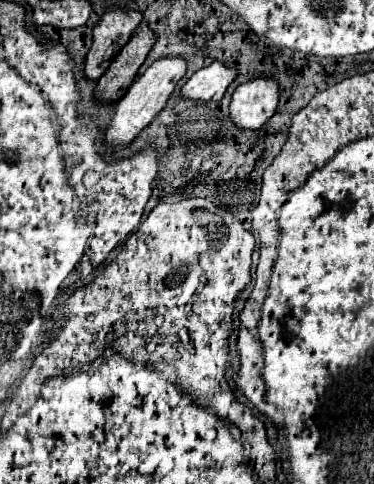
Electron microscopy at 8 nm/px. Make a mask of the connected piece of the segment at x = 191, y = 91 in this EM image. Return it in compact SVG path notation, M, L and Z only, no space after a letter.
M212 62L210 66L198 70L180 90L184 100L202 100L202 102L220 102L230 82L236 78L236 72L222 62Z

